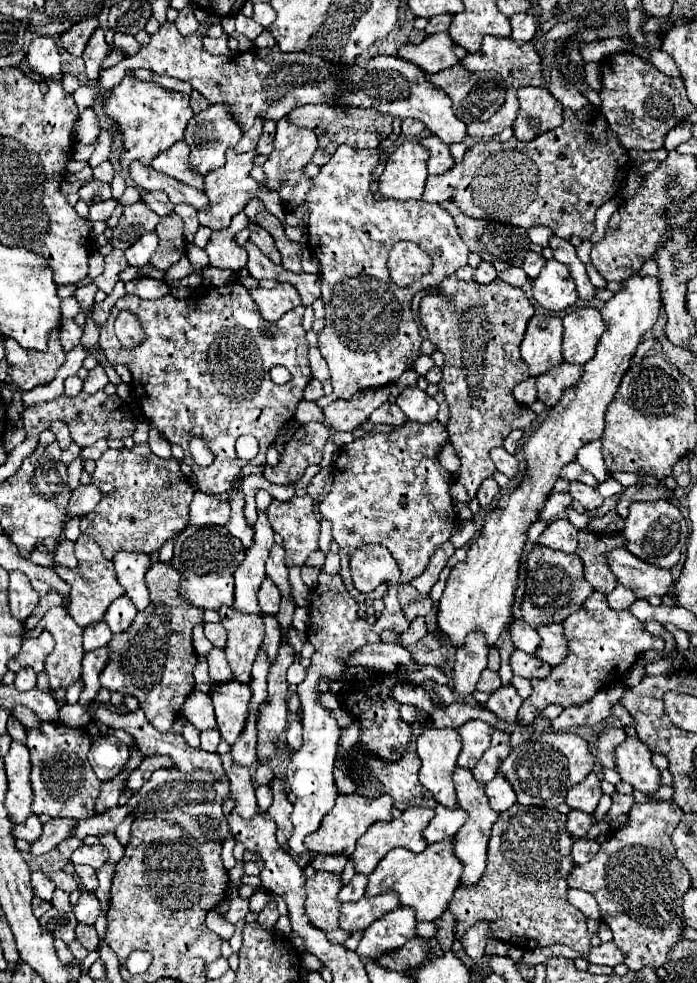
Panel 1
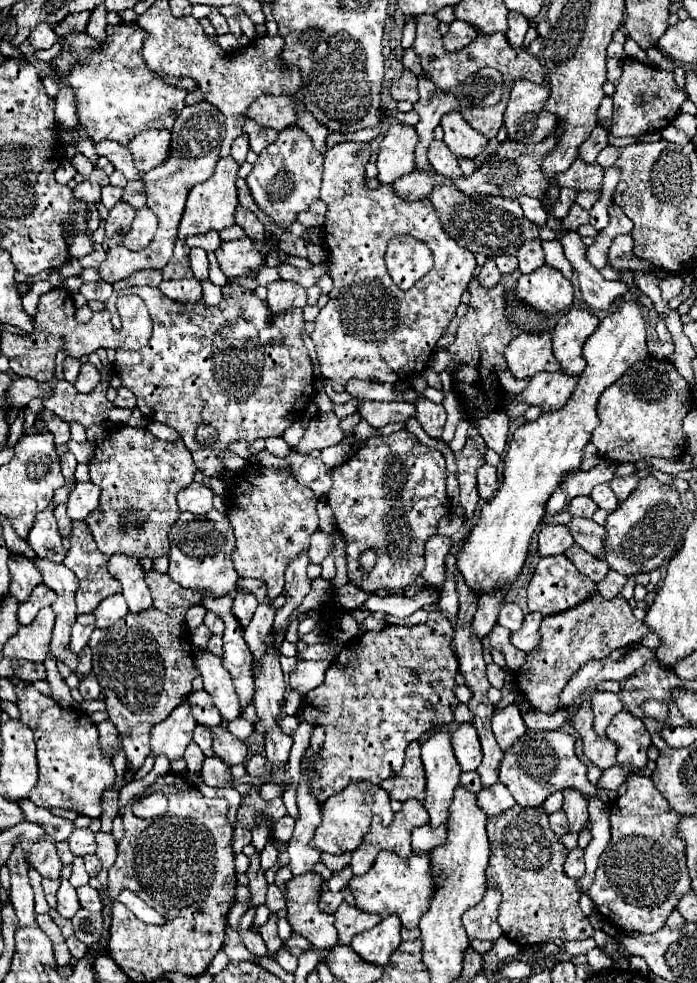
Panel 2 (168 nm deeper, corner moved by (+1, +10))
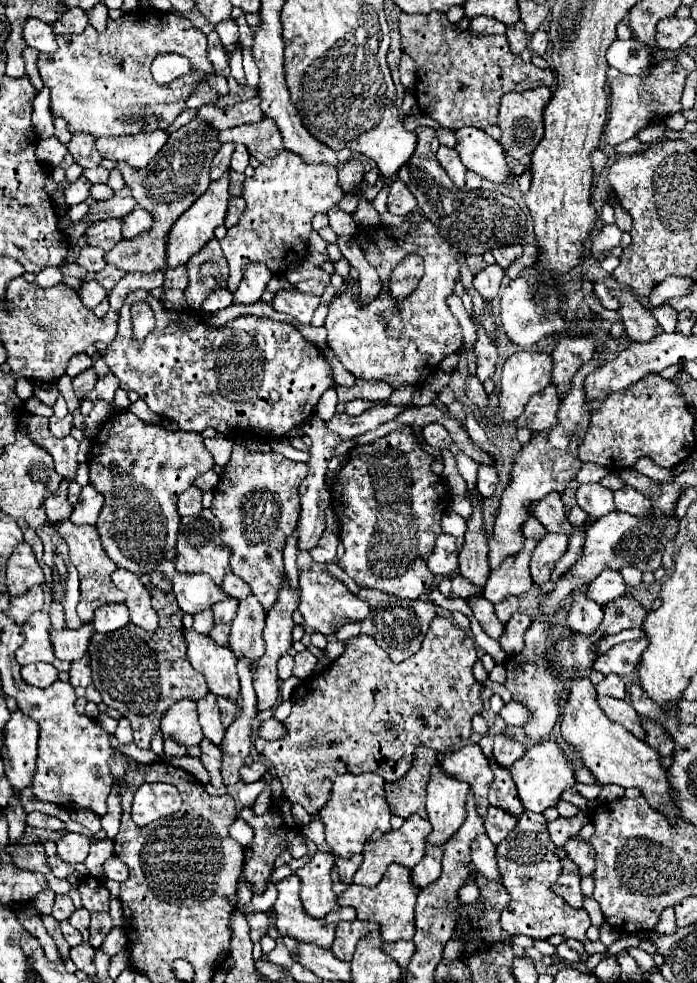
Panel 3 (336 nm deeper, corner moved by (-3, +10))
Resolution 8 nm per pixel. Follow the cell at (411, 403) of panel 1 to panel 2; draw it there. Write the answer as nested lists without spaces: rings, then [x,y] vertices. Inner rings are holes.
[[[419,398],[415,402],[415,408],[417,408],[417,422],[421,424],[421,428],[431,438],[441,438],[445,426],[445,408],[427,398]]]

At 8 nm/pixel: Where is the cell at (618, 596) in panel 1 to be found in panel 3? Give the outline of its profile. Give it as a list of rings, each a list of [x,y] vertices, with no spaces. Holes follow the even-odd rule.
[[[603,570],[595,582],[589,584],[587,596],[599,604],[607,604],[619,596],[625,594],[625,582],[623,576],[615,570]]]

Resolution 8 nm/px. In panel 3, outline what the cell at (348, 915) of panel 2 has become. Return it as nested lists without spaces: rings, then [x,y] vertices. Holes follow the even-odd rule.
[[[351,920],[351,922],[339,922],[337,924],[337,934],[335,934],[335,942],[331,946],[333,954],[339,956],[341,960],[351,960],[357,942],[367,934],[377,930],[377,924],[371,922],[363,922],[363,920]]]

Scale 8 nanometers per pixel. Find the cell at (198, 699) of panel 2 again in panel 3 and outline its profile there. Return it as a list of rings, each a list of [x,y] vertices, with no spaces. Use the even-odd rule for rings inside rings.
[[[217,698],[217,704],[219,704],[219,710],[221,710],[221,717],[225,728],[235,720],[235,712],[237,712],[237,706],[235,702],[227,700],[227,698]]]

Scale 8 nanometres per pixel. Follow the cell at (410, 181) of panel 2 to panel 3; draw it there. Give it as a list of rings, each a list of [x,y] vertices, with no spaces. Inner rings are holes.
[[[399,178],[393,180],[393,184],[391,184],[391,192],[387,198],[387,210],[397,216],[405,216],[405,214],[417,210],[415,196],[411,196],[411,190]]]

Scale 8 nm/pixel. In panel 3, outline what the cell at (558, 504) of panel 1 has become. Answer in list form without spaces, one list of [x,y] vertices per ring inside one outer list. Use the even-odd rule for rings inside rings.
[[[581,484],[581,488],[577,490],[577,504],[595,518],[601,518],[607,512],[615,510],[613,492],[601,484]]]

